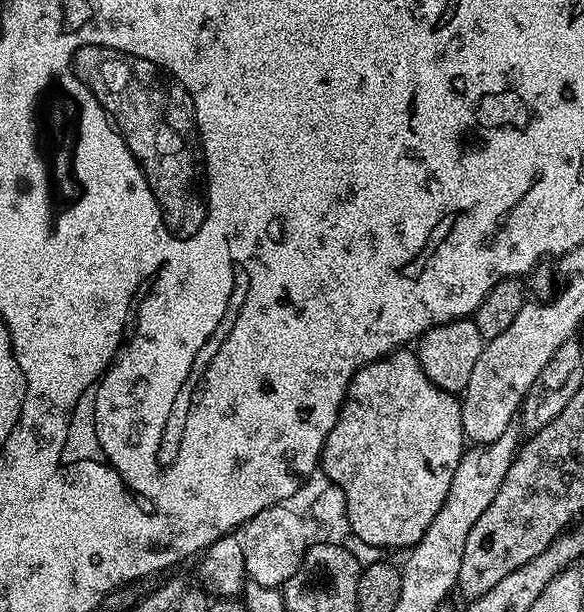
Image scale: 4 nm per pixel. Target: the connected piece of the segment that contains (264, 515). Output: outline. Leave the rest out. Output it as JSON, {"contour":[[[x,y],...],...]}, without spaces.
{"contour":[[[287,504],[272,505],[258,511],[241,526],[239,538],[247,576],[251,582],[279,588],[293,577],[310,544],[308,529],[303,519]]]}

